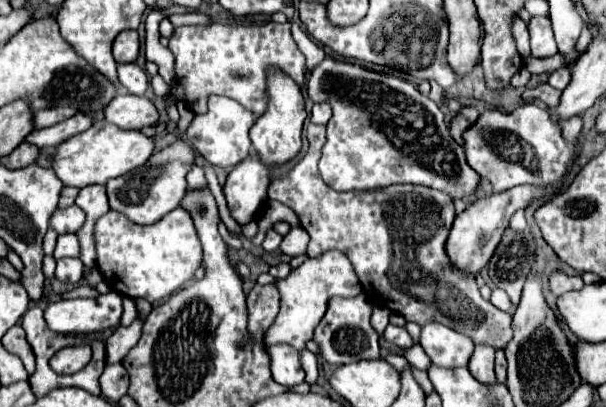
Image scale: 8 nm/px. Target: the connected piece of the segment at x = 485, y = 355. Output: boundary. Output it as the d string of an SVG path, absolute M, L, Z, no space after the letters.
M475 345L475 351L469 359L469 371L471 375L481 381L481 383L495 383L495 371L493 371L493 359L495 359L495 349L487 345Z

